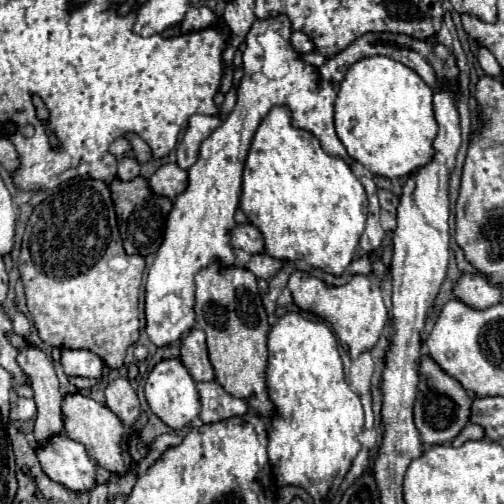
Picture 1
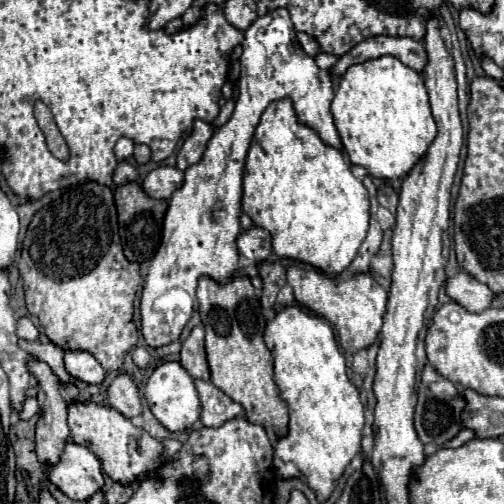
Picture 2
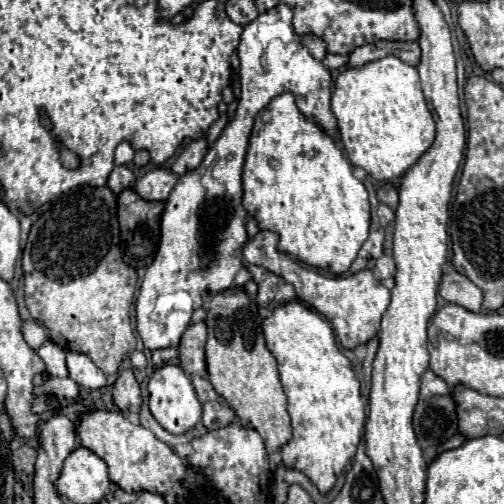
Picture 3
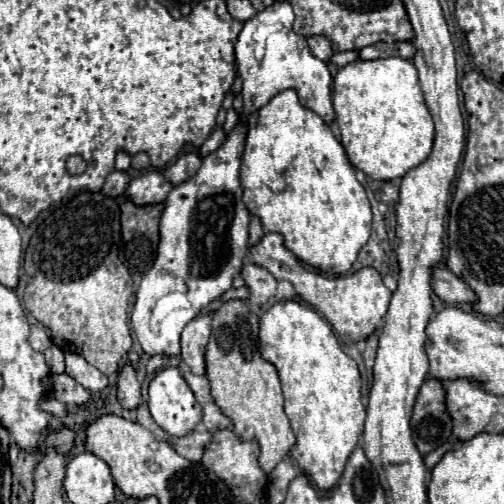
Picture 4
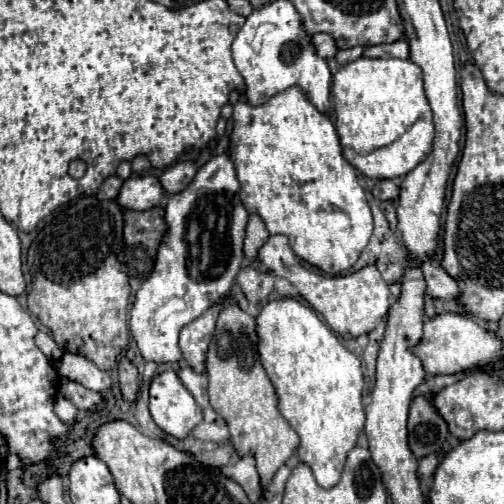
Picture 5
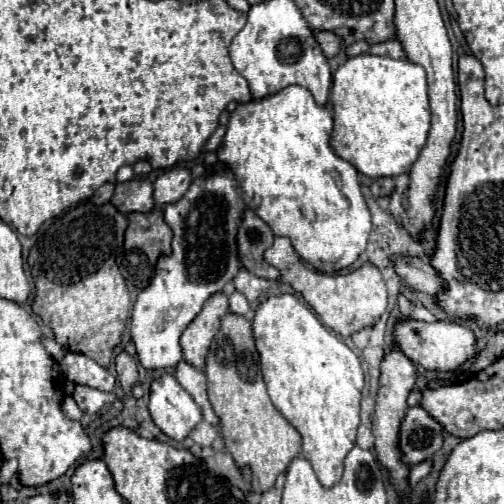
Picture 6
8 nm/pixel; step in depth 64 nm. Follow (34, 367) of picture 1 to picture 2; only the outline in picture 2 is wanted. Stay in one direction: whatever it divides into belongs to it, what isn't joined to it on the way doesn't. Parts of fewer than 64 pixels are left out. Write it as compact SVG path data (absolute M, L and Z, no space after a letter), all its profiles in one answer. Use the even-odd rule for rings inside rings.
M32 356L28 360L28 370L32 372L32 376L38 380L38 404L40 404L40 420L36 422L36 454L38 454L38 460L42 464L56 464L60 454L62 454L62 448L64 444L70 440L70 428L68 428L68 422L66 422L66 402L62 400L60 396L60 386L58 386L58 376L52 372L52 368L38 360L36 356Z

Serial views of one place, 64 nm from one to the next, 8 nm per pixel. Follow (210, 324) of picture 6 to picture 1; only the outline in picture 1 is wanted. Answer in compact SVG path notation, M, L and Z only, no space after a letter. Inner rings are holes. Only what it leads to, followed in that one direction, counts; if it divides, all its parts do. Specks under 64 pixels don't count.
M194 328L182 342L182 364L190 372L190 376L196 382L210 382L214 380L214 368L208 360L208 350L206 350L206 336L204 330Z

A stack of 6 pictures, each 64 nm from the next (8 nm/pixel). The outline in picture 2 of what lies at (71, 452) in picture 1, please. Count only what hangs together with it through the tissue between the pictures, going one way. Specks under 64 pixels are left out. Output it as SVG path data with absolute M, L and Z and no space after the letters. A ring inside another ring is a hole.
M66 442L58 464L46 464L44 468L48 480L72 500L88 500L104 486L100 460L76 442Z

